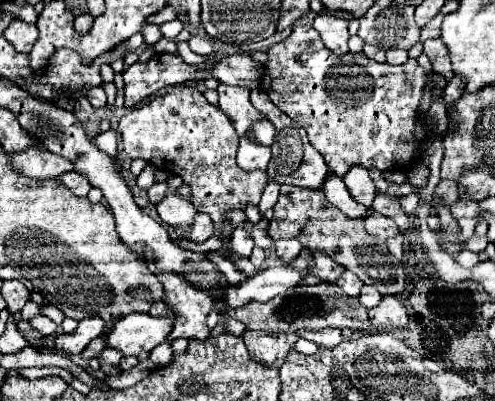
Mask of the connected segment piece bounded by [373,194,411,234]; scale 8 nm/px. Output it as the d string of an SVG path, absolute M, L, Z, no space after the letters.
M377 194L375 200L373 200L373 208L375 208L379 214L389 216L393 222L397 222L401 234L407 234L407 228L411 228L411 216L401 210L397 198L391 198L391 196L387 196L387 194Z

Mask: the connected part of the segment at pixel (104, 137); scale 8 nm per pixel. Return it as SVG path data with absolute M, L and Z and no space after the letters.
M110 128L108 131L104 132L102 135L98 135L95 138L95 145L100 149L103 150L105 153L109 154L110 156L116 156L117 151L117 132Z

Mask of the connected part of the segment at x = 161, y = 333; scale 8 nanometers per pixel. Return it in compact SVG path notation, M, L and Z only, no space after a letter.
M129 314L123 316L113 324L113 328L105 334L107 348L113 348L121 352L121 356L139 356L141 352L151 352L157 344L165 340L165 336L171 332L173 324L167 318L153 318L151 314Z

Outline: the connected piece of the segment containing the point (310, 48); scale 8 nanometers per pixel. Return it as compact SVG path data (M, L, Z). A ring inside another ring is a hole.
M295 26L293 32L285 40L273 44L267 54L269 60L265 64L261 90L267 92L267 96L279 110L283 110L307 130L309 142L325 158L335 174L345 176L345 172L353 164L381 172L389 168L405 168L419 156L419 142L415 140L413 120L417 118L421 90L427 84L427 76L417 60L409 58L401 66L391 66L387 62L373 62L363 52L347 52L343 56L337 56L321 46L319 34L313 26Z

